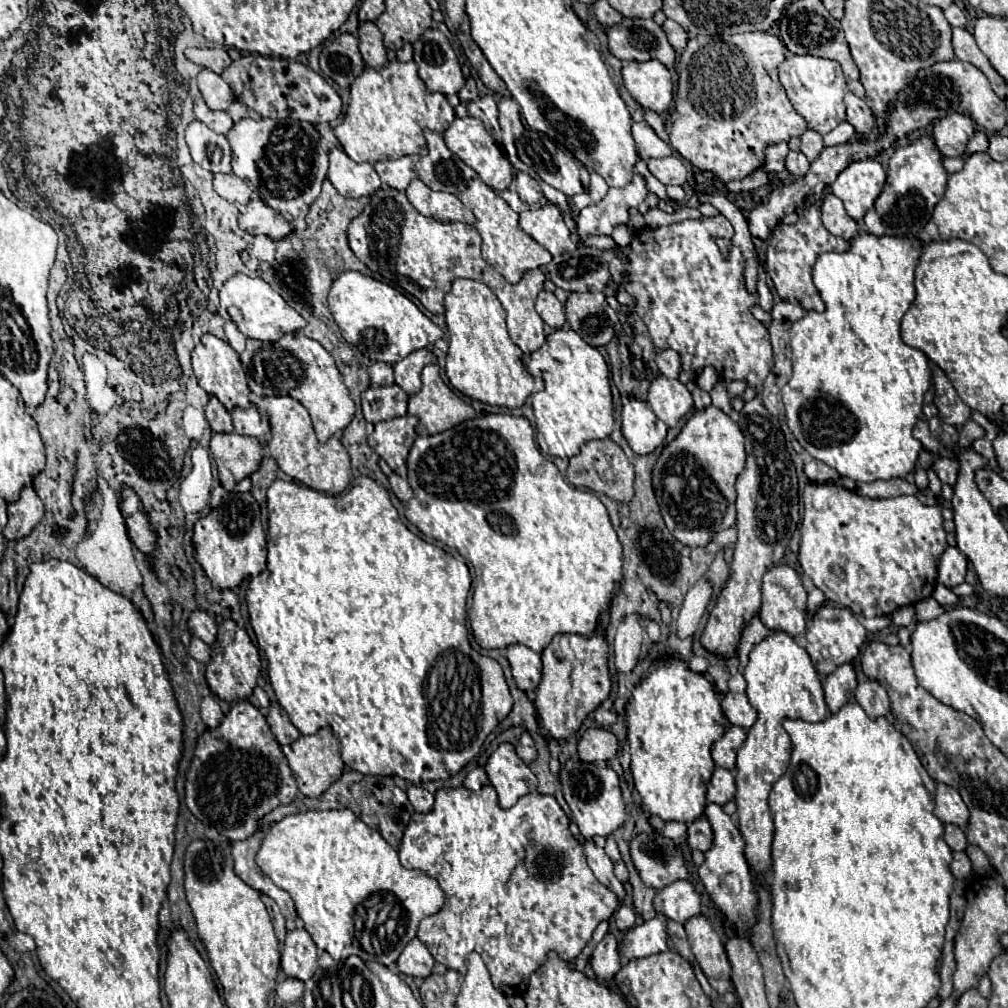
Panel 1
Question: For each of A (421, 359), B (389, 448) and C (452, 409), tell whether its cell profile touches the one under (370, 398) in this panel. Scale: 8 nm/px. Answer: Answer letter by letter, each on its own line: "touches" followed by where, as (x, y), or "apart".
A: touches (402, 388)
B: touches (389, 419)
C: touches (406, 404)

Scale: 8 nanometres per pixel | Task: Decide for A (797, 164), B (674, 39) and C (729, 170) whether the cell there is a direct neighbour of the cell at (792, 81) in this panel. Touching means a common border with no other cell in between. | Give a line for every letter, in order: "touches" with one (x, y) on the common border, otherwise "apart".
A: apart
B: apart
C: touches (787, 95)

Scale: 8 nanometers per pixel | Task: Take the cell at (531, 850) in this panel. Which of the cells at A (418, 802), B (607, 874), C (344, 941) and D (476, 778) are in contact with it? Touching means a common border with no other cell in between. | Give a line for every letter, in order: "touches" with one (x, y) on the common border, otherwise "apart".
A: touches (428, 810)
B: touches (596, 877)
C: touches (430, 877)
D: touches (474, 789)

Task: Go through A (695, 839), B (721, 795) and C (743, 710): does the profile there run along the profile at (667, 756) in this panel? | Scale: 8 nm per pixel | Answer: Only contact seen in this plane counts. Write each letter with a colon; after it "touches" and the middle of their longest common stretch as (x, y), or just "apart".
A: touches (696, 818)
B: touches (707, 783)
C: touches (723, 713)

